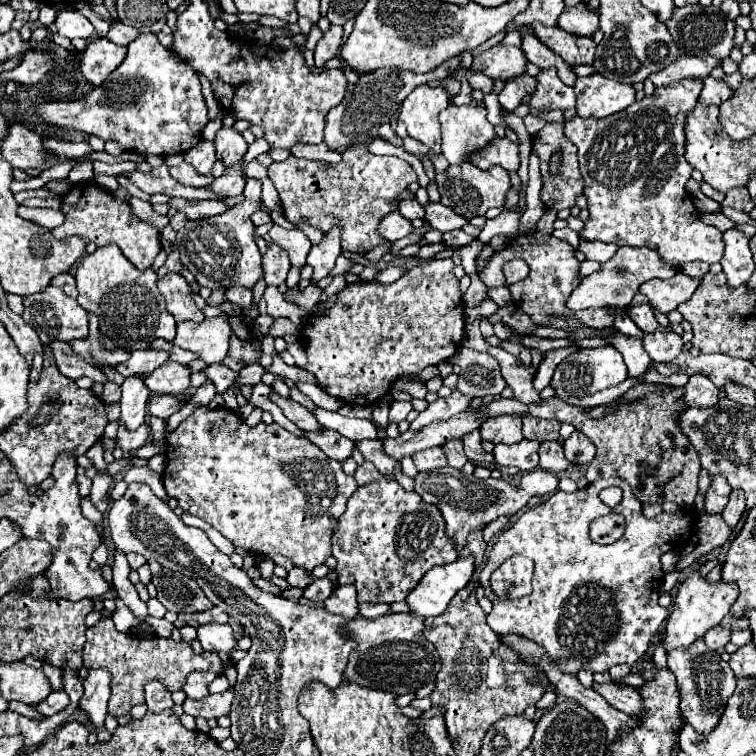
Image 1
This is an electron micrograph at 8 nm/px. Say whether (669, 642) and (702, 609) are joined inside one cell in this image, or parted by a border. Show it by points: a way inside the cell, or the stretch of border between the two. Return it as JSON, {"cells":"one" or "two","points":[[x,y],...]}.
{"cells":"one","points":[[676,627]]}

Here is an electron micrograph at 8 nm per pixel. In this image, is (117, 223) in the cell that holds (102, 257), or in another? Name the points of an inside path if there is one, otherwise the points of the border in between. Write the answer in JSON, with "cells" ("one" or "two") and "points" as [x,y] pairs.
{"cells":"two","points":[[98,247],[105,247],[111,244],[117,245],[122,250],[124,257],[136,269],[145,271],[152,268]]}

